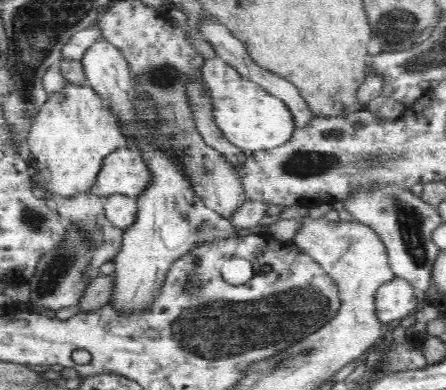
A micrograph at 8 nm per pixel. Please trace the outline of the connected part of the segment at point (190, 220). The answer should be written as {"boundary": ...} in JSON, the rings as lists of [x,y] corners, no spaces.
{"boundary":[[[143,142],[133,150],[144,158],[153,181],[135,198],[138,208],[135,223],[123,230],[121,251],[112,259],[116,268],[110,303],[116,311],[127,316],[151,310],[173,261],[186,256],[193,247],[232,239],[240,234],[226,217],[205,206],[195,194],[190,178],[182,171],[182,165],[178,165],[177,158],[171,158],[173,154],[169,150]]]}

